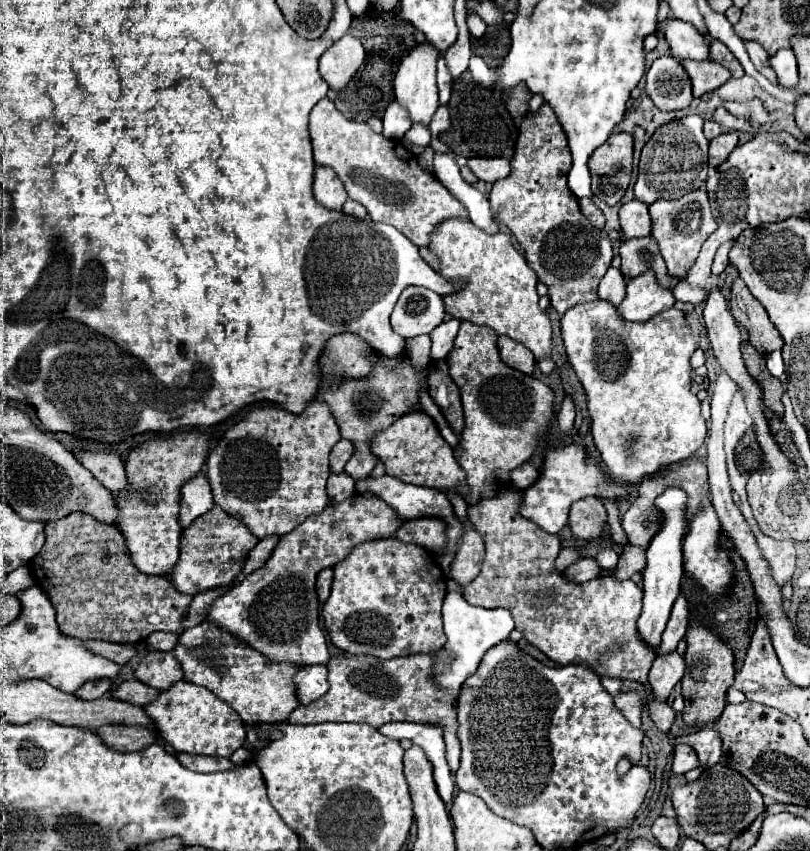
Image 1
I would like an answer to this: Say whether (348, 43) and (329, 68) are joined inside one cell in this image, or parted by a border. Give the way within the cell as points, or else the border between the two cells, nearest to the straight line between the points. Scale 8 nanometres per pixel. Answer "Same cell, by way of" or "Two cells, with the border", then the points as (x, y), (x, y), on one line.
Same cell, by way of (332, 68)

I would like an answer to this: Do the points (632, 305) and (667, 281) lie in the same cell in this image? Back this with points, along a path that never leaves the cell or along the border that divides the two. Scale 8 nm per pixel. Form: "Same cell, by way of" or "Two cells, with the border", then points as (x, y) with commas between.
Two cells, with the border (627, 280), (635, 279), (647, 272), (654, 272), (657, 284), (664, 289), (672, 290)

